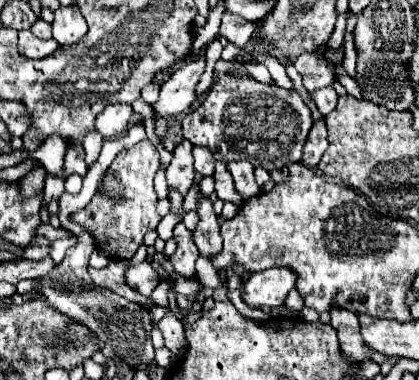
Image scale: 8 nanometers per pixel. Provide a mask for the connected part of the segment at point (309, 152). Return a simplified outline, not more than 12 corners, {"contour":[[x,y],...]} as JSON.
{"contour":[[325,121],[313,125],[303,163],[315,169],[329,147]]}

